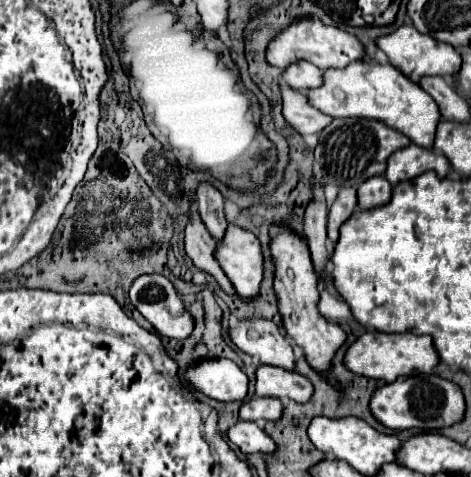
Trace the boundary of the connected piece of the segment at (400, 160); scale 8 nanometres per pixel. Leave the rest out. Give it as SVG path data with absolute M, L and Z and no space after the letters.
M408 144L396 150L388 158L386 178L390 180L392 186L398 184L400 180L412 180L426 170L434 170L440 178L444 178L448 174L448 168L450 168L450 162L442 154L438 156L428 148L422 148L418 144Z

